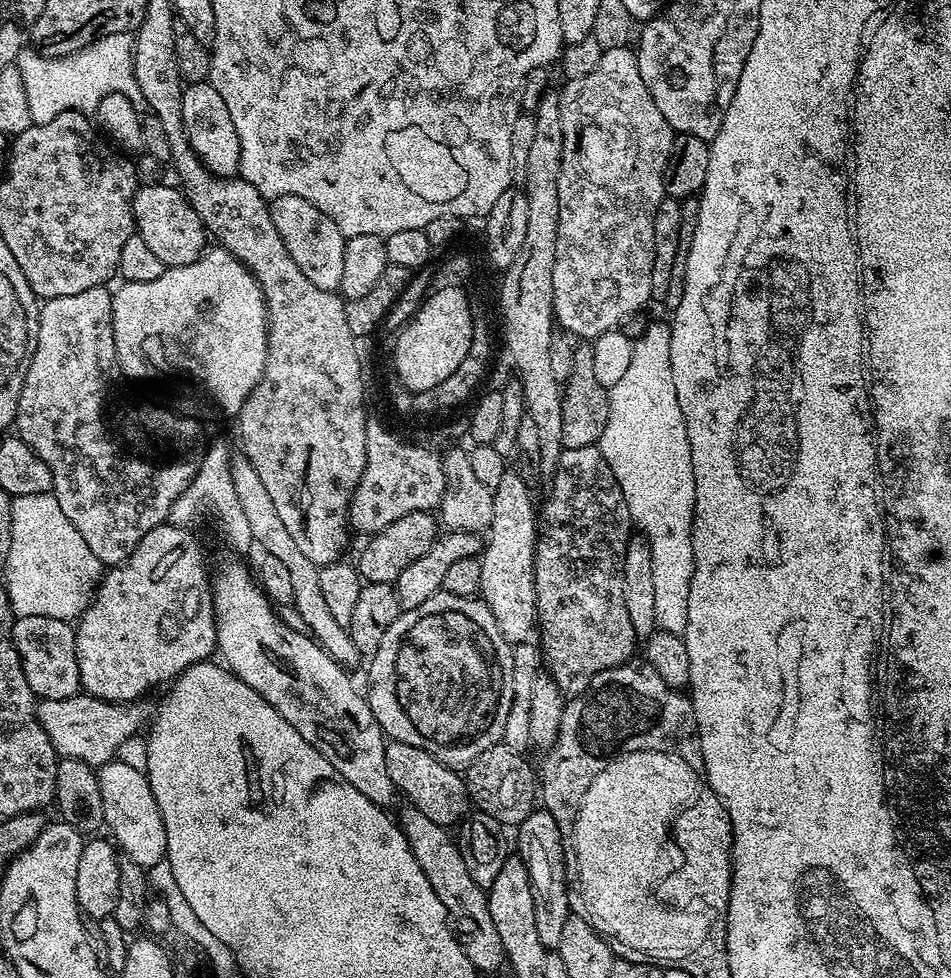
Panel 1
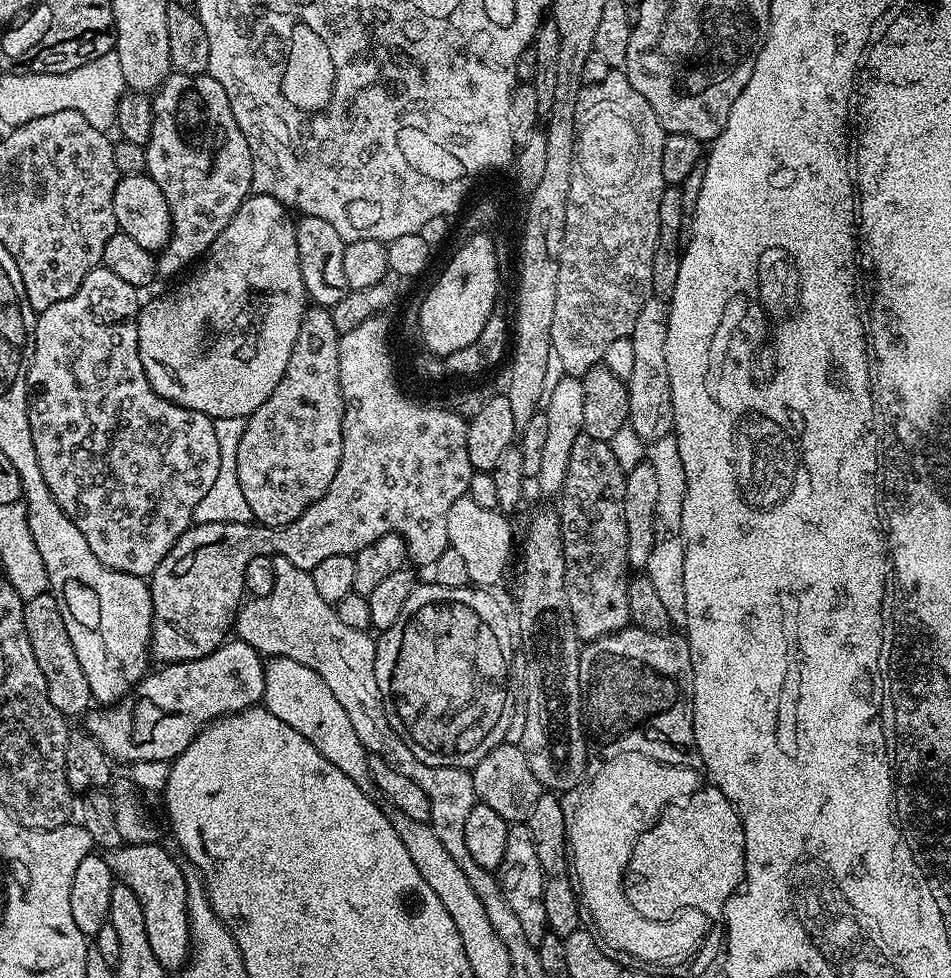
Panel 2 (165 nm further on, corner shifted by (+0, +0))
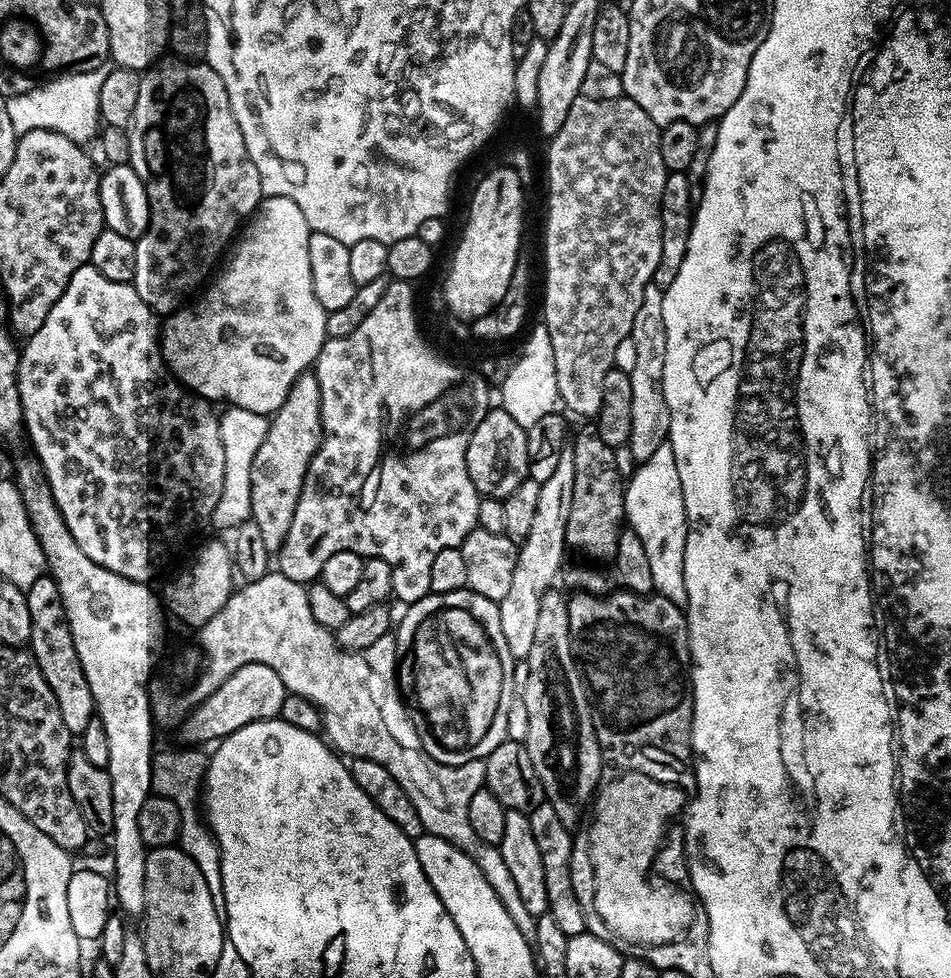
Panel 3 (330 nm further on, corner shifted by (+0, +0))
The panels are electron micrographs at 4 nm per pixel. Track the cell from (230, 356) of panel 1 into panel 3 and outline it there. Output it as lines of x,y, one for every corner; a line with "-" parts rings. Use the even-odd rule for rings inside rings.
264,196
250,219
243,225
242,231
235,237
230,251
223,257
222,263
219,265
219,268
221,267
220,273
217,276
215,273
211,277
210,283
195,299
177,308
175,312
171,313
165,319
168,321
163,321
160,329
160,349
164,355
164,360
168,364
169,372
188,391
195,392
197,396
201,396
209,402
225,400
223,402
225,405
241,407
245,410
252,410
257,414
271,417
272,413
278,411
282,406
282,402
286,400
286,394
290,394
290,386
294,386
297,378
315,365
318,354
322,350
324,341
328,339
329,334
326,330
328,313
325,312
322,302
318,302
318,298
314,298
314,282
310,278
311,237
312,232
309,229
306,218
302,215
302,209
295,202
290,202
290,198
286,198
285,196

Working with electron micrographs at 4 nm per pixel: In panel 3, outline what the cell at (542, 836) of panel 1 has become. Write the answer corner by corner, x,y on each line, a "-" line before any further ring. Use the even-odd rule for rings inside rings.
546,802
539,804
536,809
528,813
530,818
530,830
534,830
534,839
538,842
538,851
542,853
542,867
546,874
546,898
548,899
547,915
558,922
562,934
577,936
582,934
586,926
586,904
580,901
576,893
576,884
572,881
572,836
569,825
558,818
554,806

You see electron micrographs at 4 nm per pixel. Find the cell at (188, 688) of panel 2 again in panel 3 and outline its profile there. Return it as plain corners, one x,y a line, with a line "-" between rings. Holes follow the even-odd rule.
265,664
242,666
234,670
234,674
230,674
230,678
226,678
226,682
218,686
218,690
214,690
214,694
210,694
184,717
179,725
180,736
184,739
181,741
188,746
204,746
207,740
219,742
224,737
234,734
234,730
242,730
242,726
250,722
275,720
280,715
285,695
286,689
282,678
278,678
278,674
270,670
270,666

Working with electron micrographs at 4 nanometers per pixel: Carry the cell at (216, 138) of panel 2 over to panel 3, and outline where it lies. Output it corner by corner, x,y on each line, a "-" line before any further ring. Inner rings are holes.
161,59
141,75
138,102
126,129
130,142
128,163
138,178
142,178
150,204
146,230
135,241
131,284
138,290
138,298
157,314
175,312
209,279
208,267
221,259
238,229
255,212
264,196
258,170
254,162
250,162
242,130
238,130
234,110
230,110
230,98
226,86
222,86
222,78
218,78
206,62
168,59

